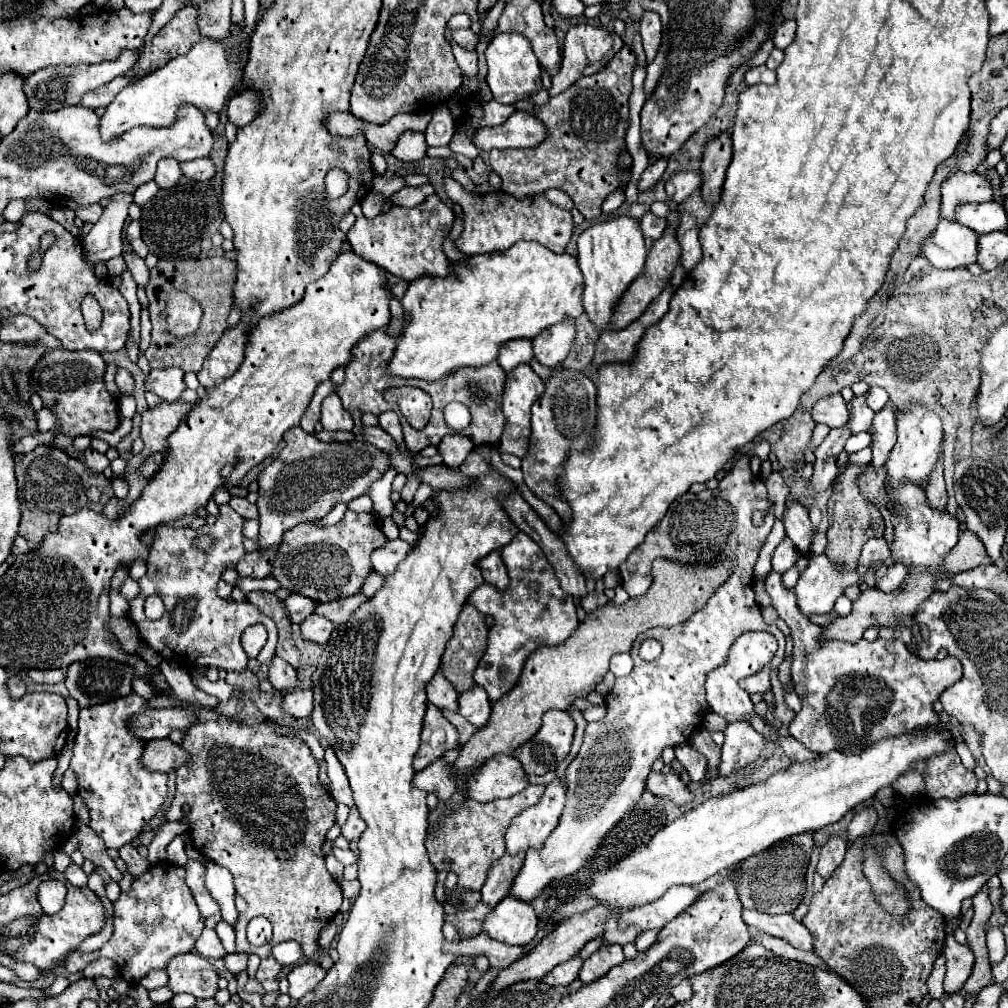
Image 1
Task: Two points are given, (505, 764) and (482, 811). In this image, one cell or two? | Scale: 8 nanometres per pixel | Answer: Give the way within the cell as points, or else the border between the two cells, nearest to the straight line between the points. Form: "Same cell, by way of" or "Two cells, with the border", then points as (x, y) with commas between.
Two cells, with the border (468, 797), (479, 802), (493, 802), (493, 800), (516, 796), (530, 785)

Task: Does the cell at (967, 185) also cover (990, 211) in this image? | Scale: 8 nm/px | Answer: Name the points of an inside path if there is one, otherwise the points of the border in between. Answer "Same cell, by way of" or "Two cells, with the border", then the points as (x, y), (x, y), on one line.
Two cells, with the border (954, 220), (954, 211), (958, 203), (981, 203), (993, 201)

